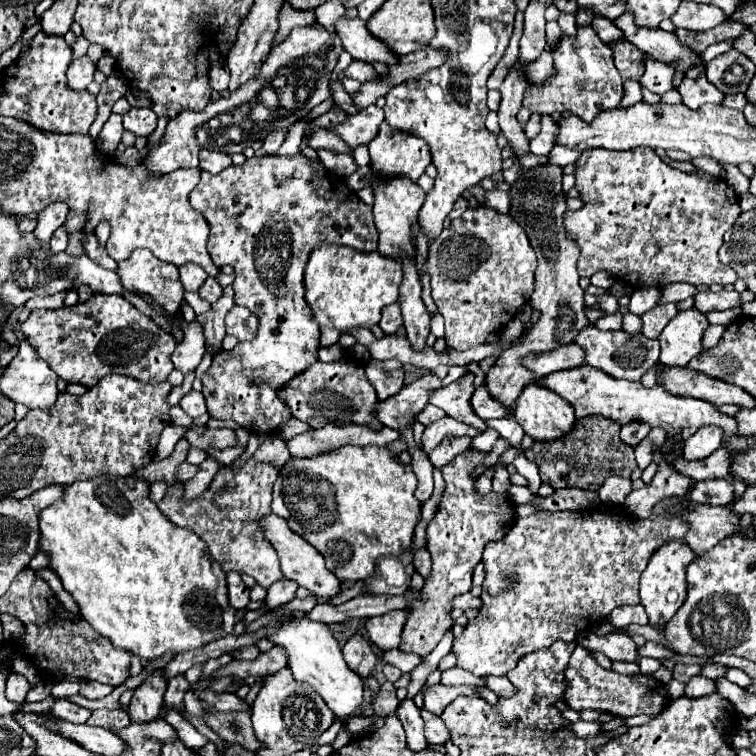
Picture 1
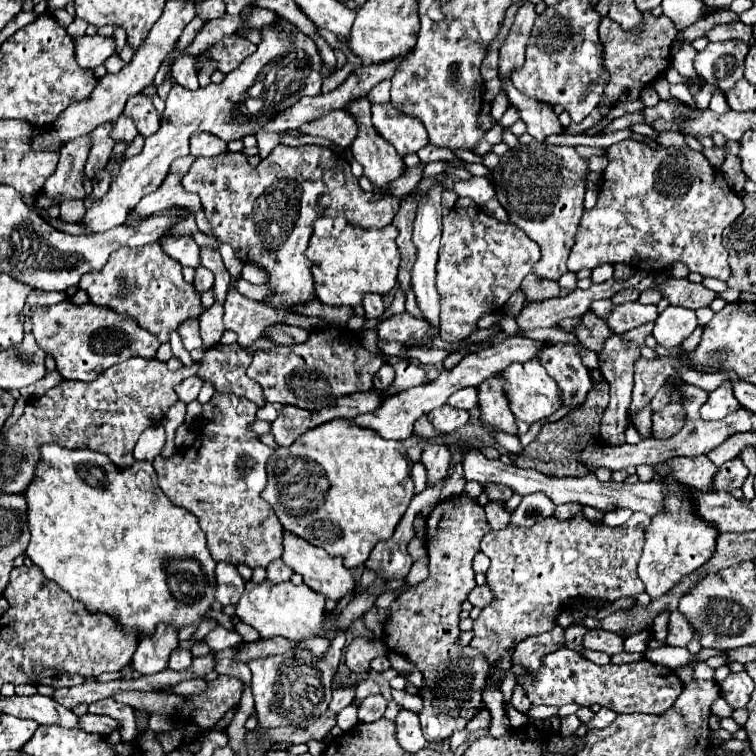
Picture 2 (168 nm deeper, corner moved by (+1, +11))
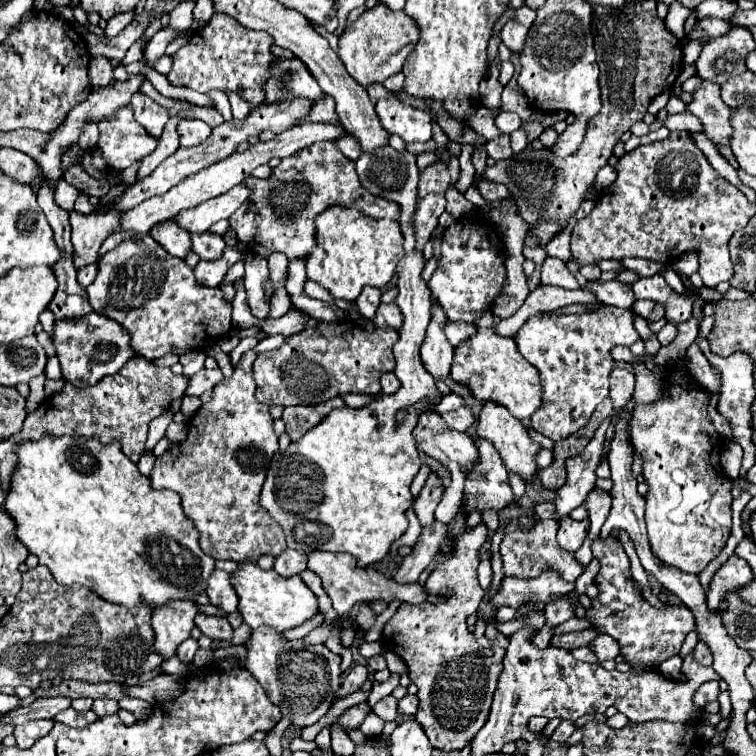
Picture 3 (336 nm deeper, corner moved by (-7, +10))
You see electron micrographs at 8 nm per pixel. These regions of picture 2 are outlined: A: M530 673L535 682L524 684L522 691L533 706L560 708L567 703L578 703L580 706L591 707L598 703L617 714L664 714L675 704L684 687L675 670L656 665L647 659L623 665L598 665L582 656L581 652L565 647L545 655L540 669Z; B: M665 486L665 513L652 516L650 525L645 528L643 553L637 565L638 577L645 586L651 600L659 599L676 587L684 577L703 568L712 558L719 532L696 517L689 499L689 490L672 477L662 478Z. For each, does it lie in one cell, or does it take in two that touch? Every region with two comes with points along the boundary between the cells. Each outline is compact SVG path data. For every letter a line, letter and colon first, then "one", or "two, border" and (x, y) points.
A: one
B: one

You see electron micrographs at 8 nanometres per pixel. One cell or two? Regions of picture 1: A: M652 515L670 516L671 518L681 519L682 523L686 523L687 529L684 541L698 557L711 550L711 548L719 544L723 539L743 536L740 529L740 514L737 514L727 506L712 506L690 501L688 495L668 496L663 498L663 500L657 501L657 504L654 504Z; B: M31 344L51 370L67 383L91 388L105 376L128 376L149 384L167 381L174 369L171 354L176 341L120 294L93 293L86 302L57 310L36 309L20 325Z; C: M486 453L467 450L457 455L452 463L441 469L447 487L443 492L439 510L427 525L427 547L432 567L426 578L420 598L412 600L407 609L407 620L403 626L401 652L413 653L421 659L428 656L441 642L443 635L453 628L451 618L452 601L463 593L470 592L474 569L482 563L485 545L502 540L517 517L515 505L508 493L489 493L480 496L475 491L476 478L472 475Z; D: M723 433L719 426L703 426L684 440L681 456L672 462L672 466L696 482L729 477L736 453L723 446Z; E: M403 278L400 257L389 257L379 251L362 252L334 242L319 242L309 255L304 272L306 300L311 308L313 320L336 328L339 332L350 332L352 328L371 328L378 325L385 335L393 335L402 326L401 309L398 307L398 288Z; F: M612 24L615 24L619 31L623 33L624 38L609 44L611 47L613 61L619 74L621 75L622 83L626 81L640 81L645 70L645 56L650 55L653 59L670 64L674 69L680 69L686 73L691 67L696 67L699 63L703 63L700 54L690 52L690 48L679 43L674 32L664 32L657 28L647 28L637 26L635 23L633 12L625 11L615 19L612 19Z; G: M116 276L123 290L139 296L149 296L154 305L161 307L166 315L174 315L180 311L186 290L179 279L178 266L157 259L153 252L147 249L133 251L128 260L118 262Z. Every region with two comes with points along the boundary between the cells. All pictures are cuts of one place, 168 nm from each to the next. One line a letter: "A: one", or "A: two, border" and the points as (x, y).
A: one
B: one
C: one
D: two, border (722, 446), (717, 447), (700, 459), (688, 460), (681, 456)
E: two, border (397, 303), (388, 303), (381, 310), (380, 318), (377, 321), (378, 324)
F: two, border (624, 39), (636, 46), (645, 55)
G: one

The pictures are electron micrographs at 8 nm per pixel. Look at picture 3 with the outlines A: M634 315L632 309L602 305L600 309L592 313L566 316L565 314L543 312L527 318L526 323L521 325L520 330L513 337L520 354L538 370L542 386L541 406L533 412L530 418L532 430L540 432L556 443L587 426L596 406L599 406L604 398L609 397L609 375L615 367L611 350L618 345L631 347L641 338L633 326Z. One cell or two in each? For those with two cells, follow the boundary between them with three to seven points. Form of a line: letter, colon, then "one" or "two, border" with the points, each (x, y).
A: one

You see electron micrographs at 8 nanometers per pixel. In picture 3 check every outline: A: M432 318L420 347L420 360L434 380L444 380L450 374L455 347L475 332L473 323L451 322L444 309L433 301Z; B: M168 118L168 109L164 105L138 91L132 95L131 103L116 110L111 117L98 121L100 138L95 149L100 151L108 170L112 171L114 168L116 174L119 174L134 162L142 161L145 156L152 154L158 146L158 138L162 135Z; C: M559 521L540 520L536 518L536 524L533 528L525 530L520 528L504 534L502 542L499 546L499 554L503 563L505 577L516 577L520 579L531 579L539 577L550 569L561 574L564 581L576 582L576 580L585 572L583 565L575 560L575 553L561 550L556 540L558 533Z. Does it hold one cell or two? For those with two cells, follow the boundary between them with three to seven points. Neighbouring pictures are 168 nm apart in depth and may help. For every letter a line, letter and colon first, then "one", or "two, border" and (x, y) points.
A: two, border (447, 319), (444, 322), (444, 335), (454, 347)
B: two, border (131, 103), (133, 117), (157, 139)
C: one

